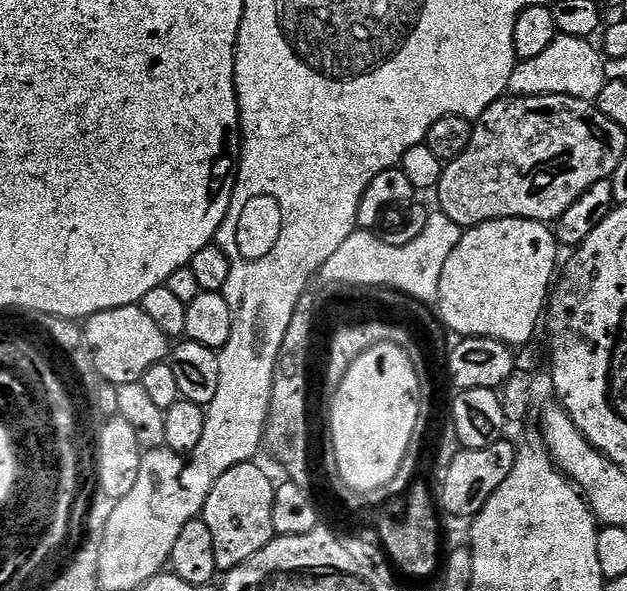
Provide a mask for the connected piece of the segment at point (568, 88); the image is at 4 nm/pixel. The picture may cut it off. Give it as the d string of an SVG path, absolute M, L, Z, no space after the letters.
M559 34L536 58L519 60L512 70L509 91L515 96L571 96L581 100L597 101L607 78L603 53L593 48L590 40L568 38Z

